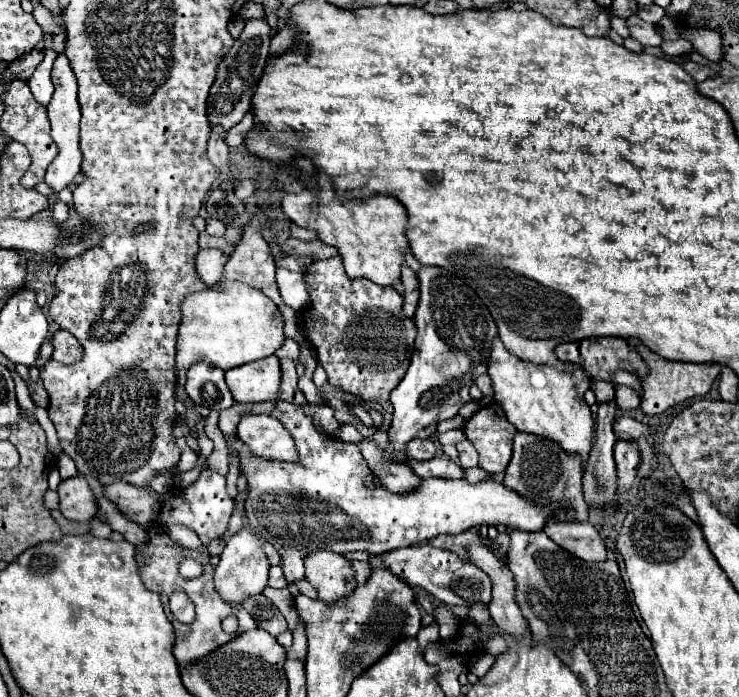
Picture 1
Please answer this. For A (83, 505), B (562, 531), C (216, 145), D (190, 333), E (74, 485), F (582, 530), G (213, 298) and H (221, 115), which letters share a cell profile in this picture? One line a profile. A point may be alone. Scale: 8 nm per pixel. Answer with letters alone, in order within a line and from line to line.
A E
B F
C
D G
H

